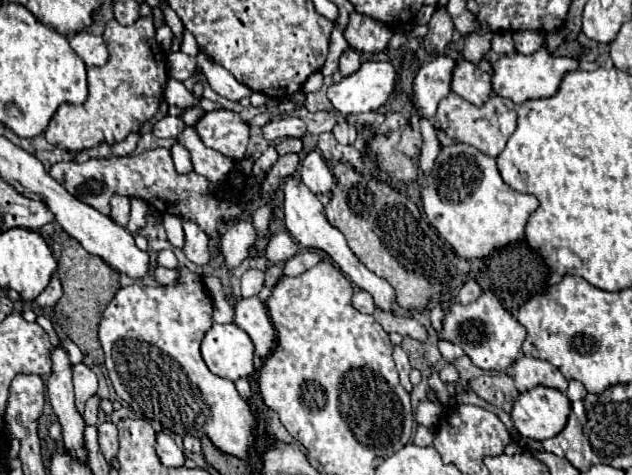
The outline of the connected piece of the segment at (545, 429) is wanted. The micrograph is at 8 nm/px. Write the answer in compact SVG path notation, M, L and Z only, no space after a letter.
M533 387L513 401L511 421L521 437L545 441L565 427L569 407L569 399L561 391Z

